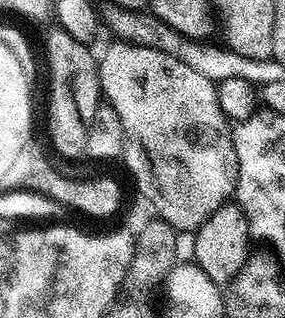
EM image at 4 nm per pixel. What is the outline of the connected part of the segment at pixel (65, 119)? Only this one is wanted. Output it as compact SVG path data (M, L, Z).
M51 26L49 32L45 35L45 55L49 58L49 80L47 85L53 89L53 131L48 135L48 140L52 150L57 150L65 159L82 158L85 155L85 146L87 145L87 129L91 125L91 121L95 117L95 109L98 103L102 102L101 94L101 78L97 76L99 66L98 60L93 59L93 55L89 52L90 48L84 43L75 41L75 37L71 37L71 33L67 33L61 26Z

